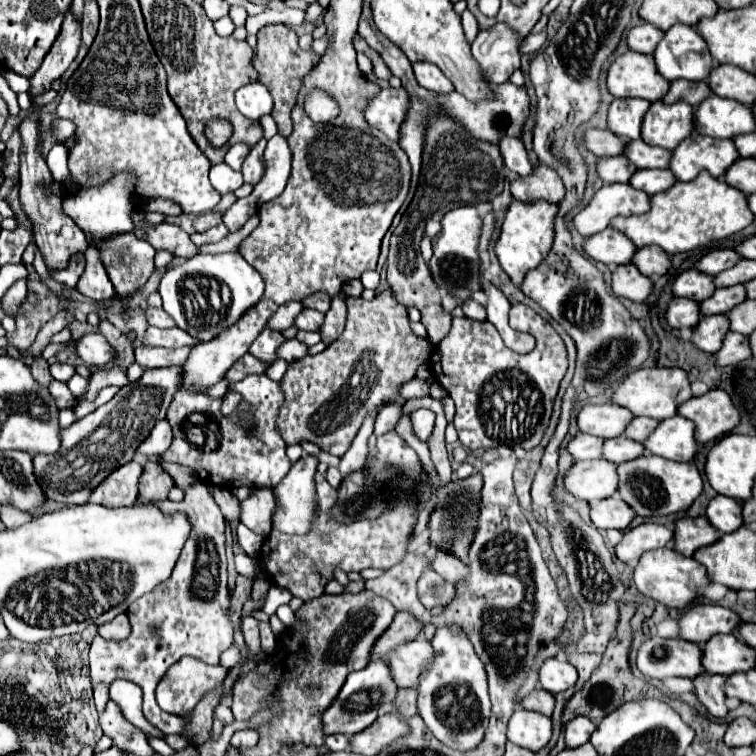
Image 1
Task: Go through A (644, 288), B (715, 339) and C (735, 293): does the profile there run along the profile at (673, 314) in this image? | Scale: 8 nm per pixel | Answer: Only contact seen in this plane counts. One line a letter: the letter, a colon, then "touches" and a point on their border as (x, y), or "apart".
A: apart
B: touches (698, 322)
C: touches (700, 309)

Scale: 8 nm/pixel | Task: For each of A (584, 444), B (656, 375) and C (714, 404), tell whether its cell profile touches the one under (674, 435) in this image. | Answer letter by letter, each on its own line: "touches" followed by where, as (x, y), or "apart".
A: apart
B: touches (669, 417)
C: touches (694, 428)

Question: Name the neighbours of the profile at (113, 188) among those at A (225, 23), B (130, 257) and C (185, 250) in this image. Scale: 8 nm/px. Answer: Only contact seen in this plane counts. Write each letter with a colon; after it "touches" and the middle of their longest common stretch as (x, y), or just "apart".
A: apart
B: touches (113, 235)
C: touches (131, 217)

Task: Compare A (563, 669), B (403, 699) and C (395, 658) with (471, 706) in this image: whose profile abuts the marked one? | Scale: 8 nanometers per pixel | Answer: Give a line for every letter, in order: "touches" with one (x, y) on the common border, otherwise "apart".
A: apart
B: touches (416, 701)
C: touches (427, 665)

